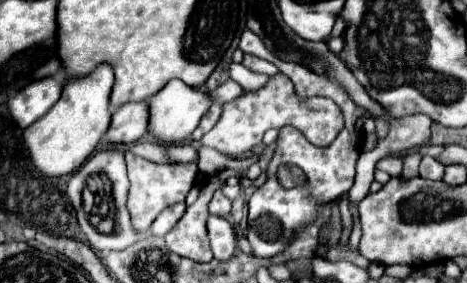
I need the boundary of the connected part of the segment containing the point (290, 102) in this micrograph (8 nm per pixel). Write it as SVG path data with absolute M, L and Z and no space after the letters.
M276 74L268 80L266 86L262 86L256 92L244 92L240 98L228 102L222 106L222 116L216 126L202 136L202 146L214 148L220 154L240 158L258 144L262 144L262 136L270 128L282 128L286 124L298 128L312 144L316 146L330 146L338 132L344 128L342 110L336 106L336 102L328 98L300 98L294 94L294 86L290 78L284 74Z

